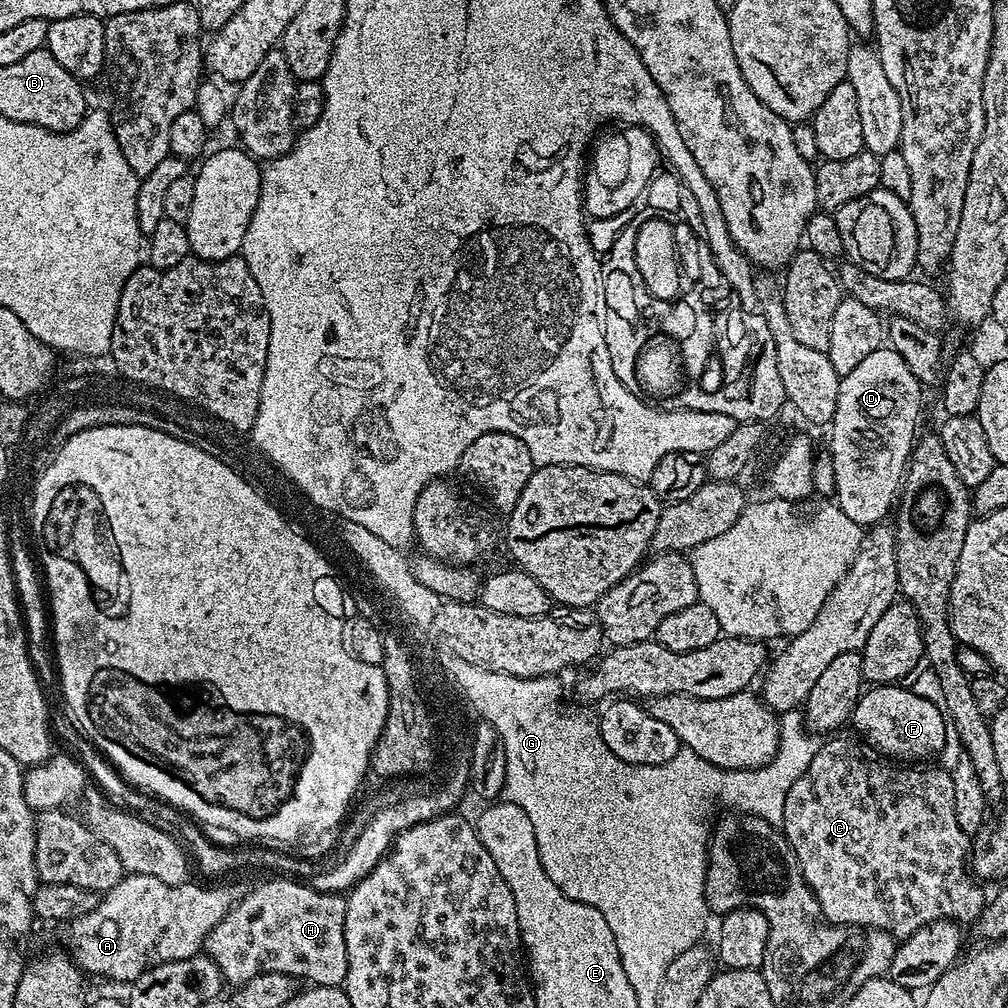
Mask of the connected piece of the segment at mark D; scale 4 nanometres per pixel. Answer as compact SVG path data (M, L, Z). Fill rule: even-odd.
M890 346L877 348L857 369L840 379L838 404L829 429L828 445L834 466L834 498L843 513L863 528L881 523L893 507L918 434L916 426L920 416L922 391L920 380L911 373L902 356Z

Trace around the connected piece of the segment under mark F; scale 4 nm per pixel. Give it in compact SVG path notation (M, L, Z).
M896 684L869 687L854 706L850 724L856 727L857 737L864 736L860 738L867 747L896 762L924 762L927 756L939 757L950 729L939 703L920 698L908 686Z

